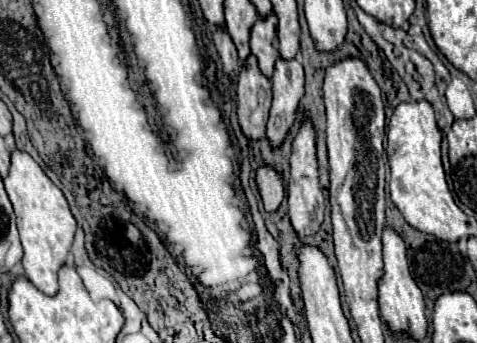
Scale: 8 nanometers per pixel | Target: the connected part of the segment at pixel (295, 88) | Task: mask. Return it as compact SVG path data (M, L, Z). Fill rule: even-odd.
M283 61L275 63L273 73L273 105L267 121L267 139L271 147L281 147L289 129L295 123L297 107L303 97L303 67L299 61Z

